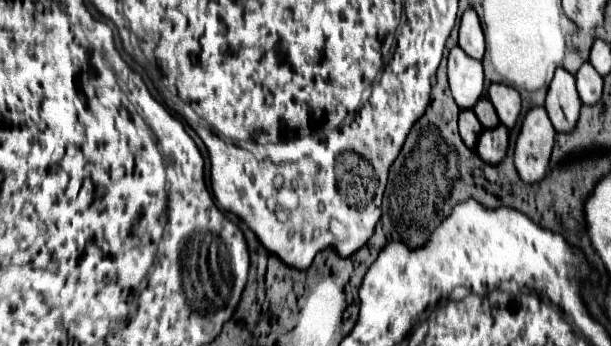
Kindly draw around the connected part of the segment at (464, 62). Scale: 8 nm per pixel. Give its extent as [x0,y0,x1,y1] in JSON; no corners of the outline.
[448,46,484,108]

